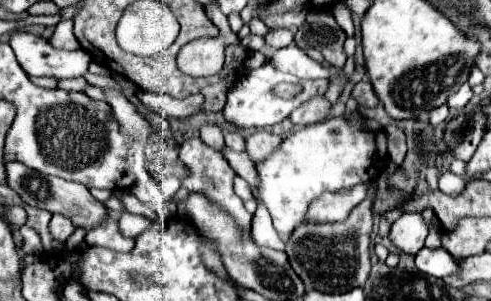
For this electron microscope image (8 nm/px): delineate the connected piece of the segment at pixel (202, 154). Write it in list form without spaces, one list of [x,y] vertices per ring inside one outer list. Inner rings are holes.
[[[201,138],[185,140],[181,144],[179,156],[185,162],[185,166],[189,166],[189,170],[191,170],[191,174],[185,178],[183,186],[187,190],[205,192],[205,196],[209,196],[213,202],[221,202],[221,208],[227,210],[235,218],[239,228],[249,228],[251,226],[251,214],[243,208],[243,200],[233,192],[233,174],[235,174],[235,170],[229,166],[229,162],[225,158],[221,158],[219,152],[211,150]]]

